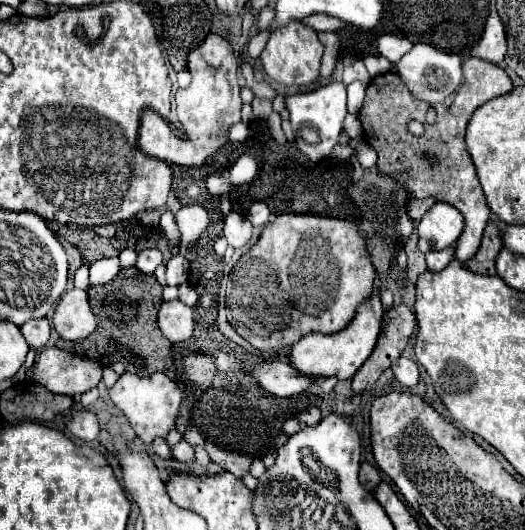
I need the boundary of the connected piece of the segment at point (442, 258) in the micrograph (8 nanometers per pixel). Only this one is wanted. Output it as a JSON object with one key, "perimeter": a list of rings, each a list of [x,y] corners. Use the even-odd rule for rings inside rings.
{"perimeter":[[[454,246],[440,250],[440,252],[428,252],[426,254],[426,264],[428,264],[428,270],[432,270],[432,272],[442,270],[450,260],[454,260]]]}

